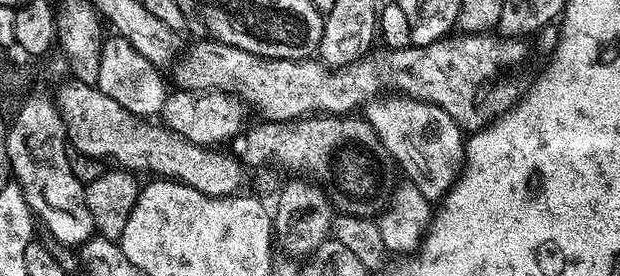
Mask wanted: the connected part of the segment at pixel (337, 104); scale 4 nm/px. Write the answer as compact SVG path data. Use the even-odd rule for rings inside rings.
M198 40L195 46L181 51L172 62L174 68L173 85L180 90L196 90L207 92L216 90L221 94L229 94L245 104L251 111L258 113L267 122L293 122L296 118L305 118L315 112L326 116L346 116L375 97L378 88L378 66L371 60L353 62L350 66L329 68L318 60L297 62L291 58L265 58L252 52L244 52L244 48L232 48L223 42Z

